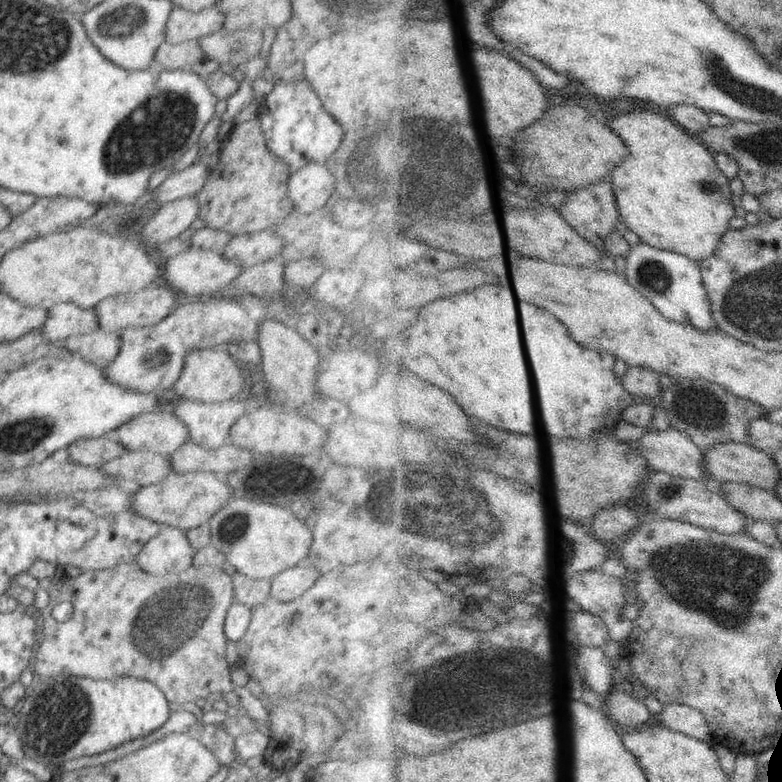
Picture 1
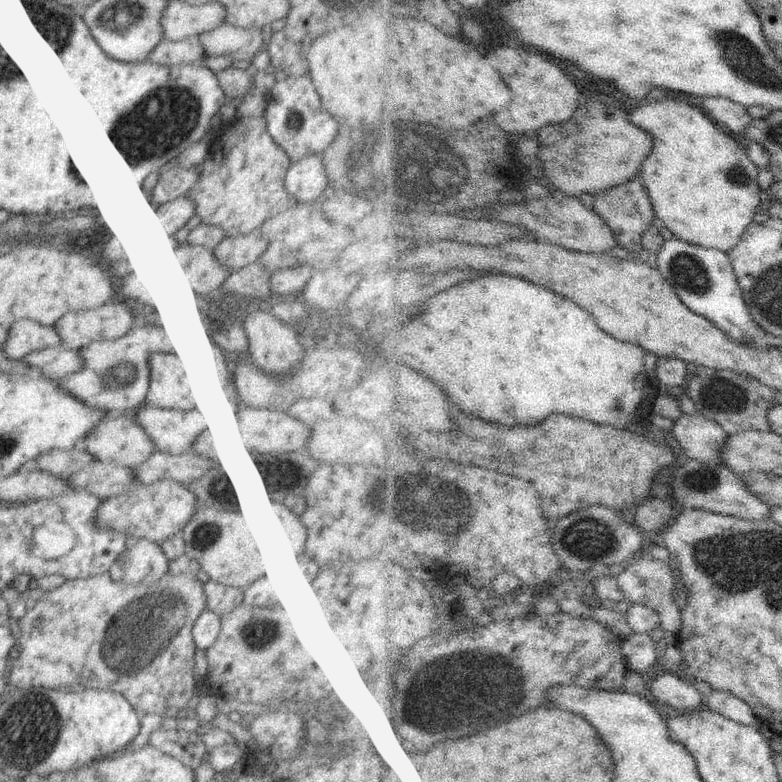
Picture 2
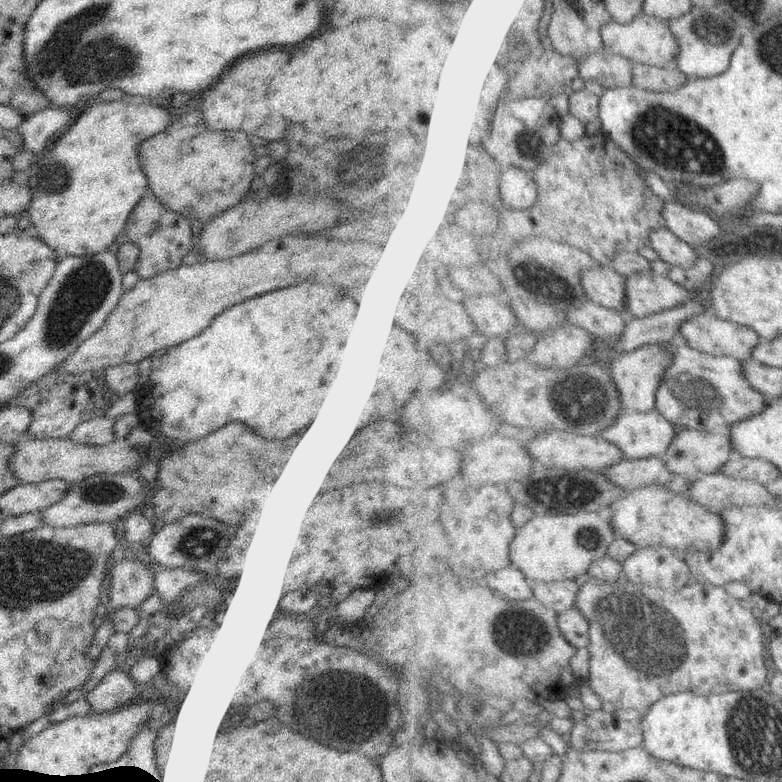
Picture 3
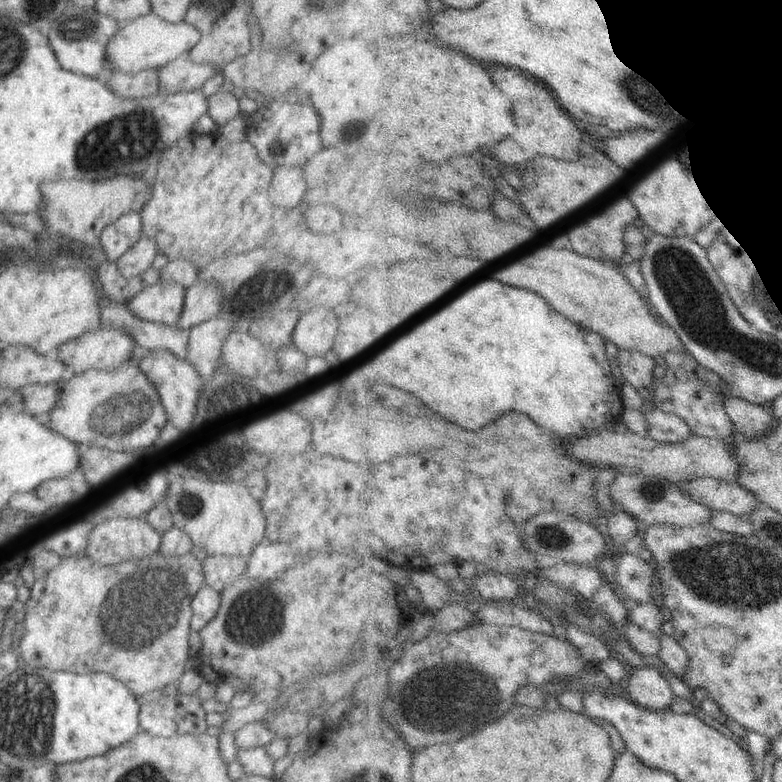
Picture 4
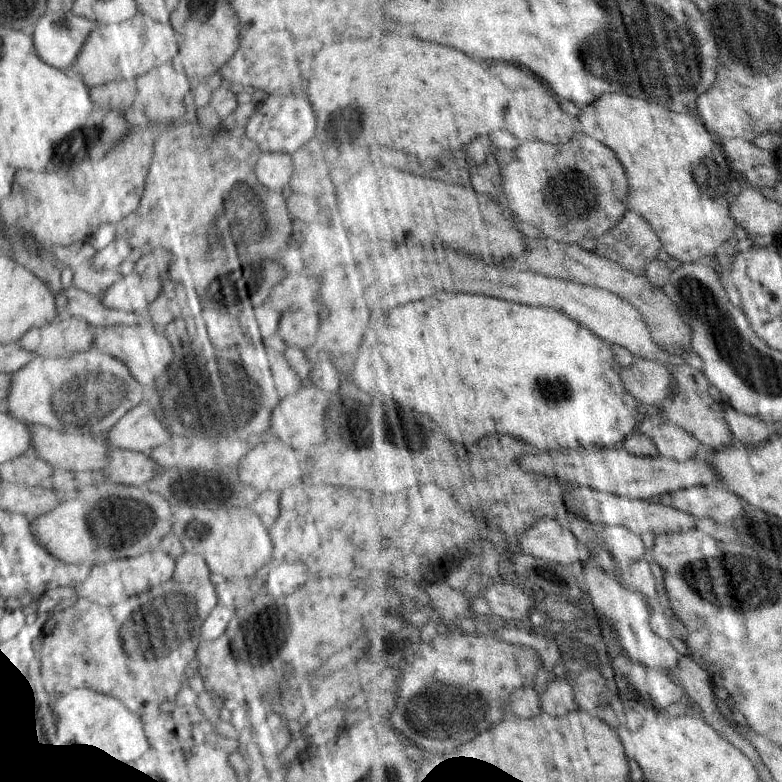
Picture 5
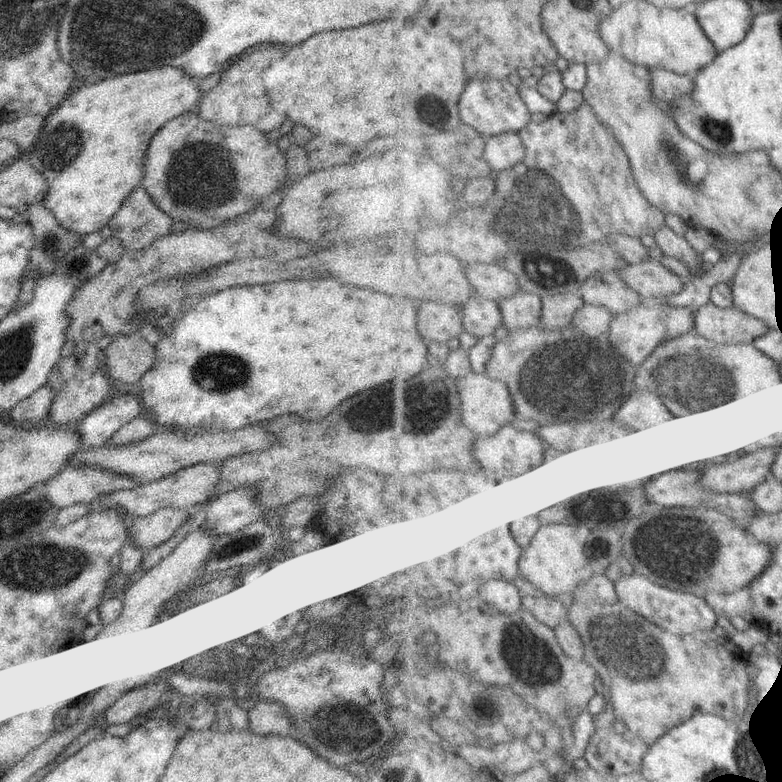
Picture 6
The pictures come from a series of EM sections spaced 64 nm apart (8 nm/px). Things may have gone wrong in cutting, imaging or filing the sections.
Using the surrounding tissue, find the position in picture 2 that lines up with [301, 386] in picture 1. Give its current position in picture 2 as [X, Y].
[295, 382]

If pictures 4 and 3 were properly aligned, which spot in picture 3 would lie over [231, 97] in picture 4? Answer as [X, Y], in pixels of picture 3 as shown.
[574, 98]

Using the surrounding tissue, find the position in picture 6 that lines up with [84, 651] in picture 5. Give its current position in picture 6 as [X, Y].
[705, 675]

